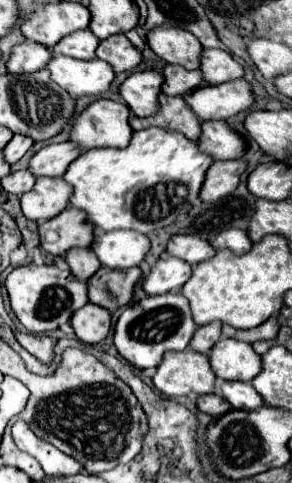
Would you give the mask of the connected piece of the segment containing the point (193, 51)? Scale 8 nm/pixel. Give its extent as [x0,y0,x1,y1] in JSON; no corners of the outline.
[146,27,202,69]

